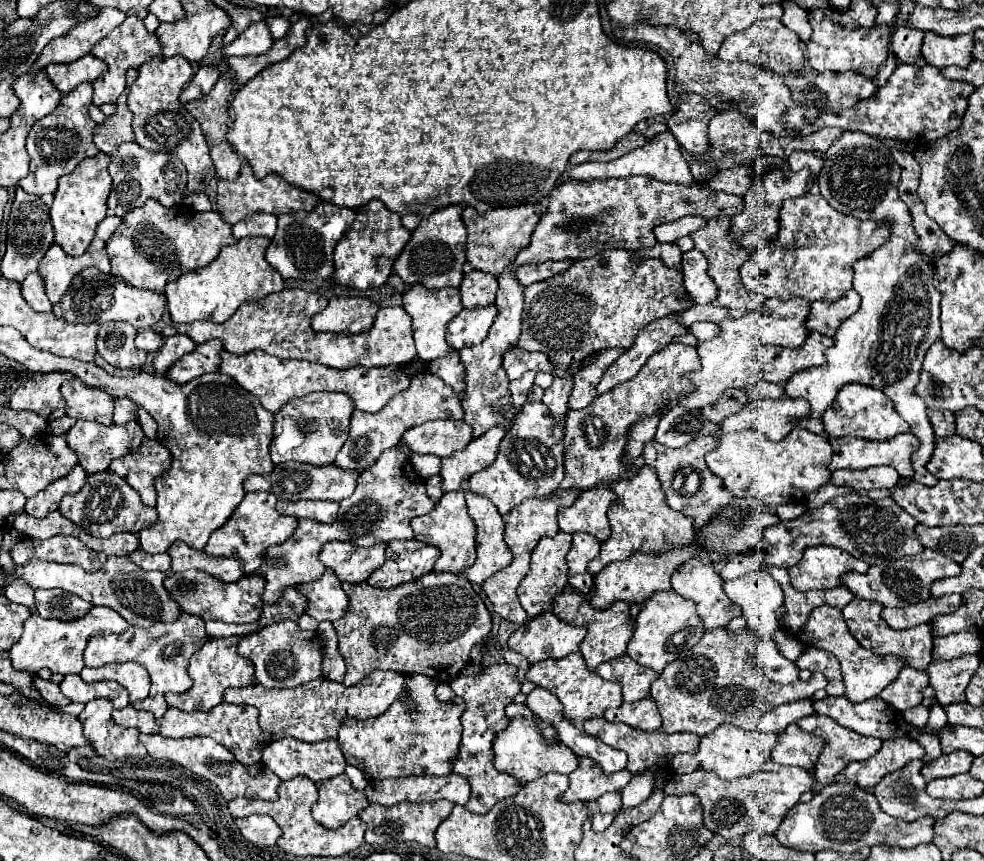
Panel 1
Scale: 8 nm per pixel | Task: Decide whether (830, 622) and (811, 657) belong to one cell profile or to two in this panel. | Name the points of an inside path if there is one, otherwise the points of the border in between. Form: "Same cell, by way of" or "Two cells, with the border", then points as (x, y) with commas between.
Two cells, with the border (805, 645), (817, 646), (819, 649), (828, 651), (829, 653), (833, 653), (833, 655), (837, 657), (842, 671), (842, 678), (844, 683), (844, 696)

